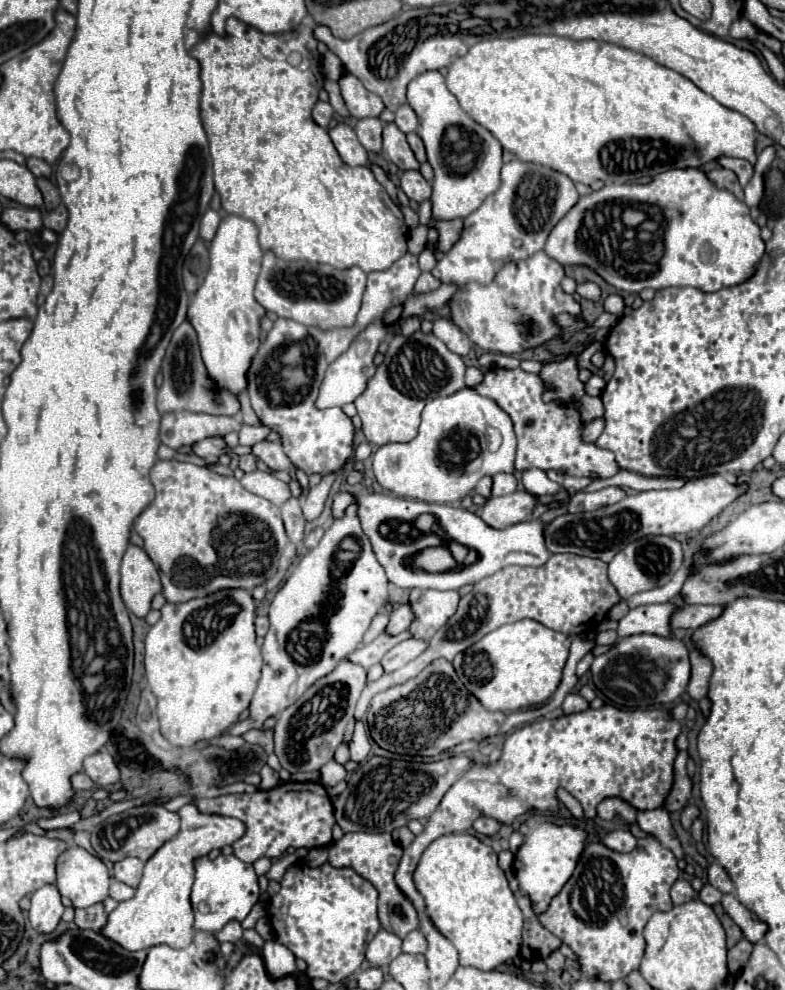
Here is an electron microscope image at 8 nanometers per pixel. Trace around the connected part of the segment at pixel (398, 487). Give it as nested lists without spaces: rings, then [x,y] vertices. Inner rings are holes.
[[[465,386],[453,396],[435,398],[425,404],[419,432],[411,442],[379,446],[373,454],[373,474],[381,488],[389,490],[393,496],[451,504],[471,494],[475,484],[483,476],[493,476],[497,472],[513,472],[515,448],[517,440],[509,414],[495,400],[485,398],[475,388]],[[489,426],[497,428],[503,438],[501,448],[495,454],[489,454],[489,436],[485,434]],[[441,440],[445,440],[445,454],[439,448]],[[477,458],[481,460],[481,466],[471,468],[473,460]],[[435,484],[439,484],[441,488],[433,488]]]

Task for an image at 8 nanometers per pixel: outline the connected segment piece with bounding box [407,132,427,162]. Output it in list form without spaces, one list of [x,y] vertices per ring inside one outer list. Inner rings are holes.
[[[411,132],[411,134],[407,134],[407,142],[409,142],[409,146],[411,146],[411,150],[413,150],[415,158],[417,158],[417,162],[425,162],[427,156],[425,156],[425,146],[423,146],[421,138],[415,132]]]

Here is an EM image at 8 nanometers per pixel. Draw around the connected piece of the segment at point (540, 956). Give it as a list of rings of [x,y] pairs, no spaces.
[[[519,896],[517,904],[525,916],[523,942],[521,942],[519,956],[525,960],[545,960],[553,950],[561,946],[561,940],[539,924],[535,912],[531,910],[531,902],[527,896]]]

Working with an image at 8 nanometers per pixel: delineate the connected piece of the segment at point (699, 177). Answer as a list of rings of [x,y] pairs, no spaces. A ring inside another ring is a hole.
[[[669,170],[653,178],[651,184],[605,184],[601,190],[581,196],[579,202],[569,210],[565,218],[551,230],[545,252],[555,258],[563,266],[587,266],[595,270],[607,284],[625,292],[641,292],[643,288],[661,290],[667,286],[693,286],[703,292],[717,292],[723,286],[735,286],[753,276],[763,252],[765,242],[761,240],[759,226],[751,220],[749,208],[745,202],[739,202],[733,192],[719,190],[701,170]],[[621,202],[649,202],[649,206],[657,206],[663,214],[663,240],[661,254],[655,262],[627,258],[621,222]]]

